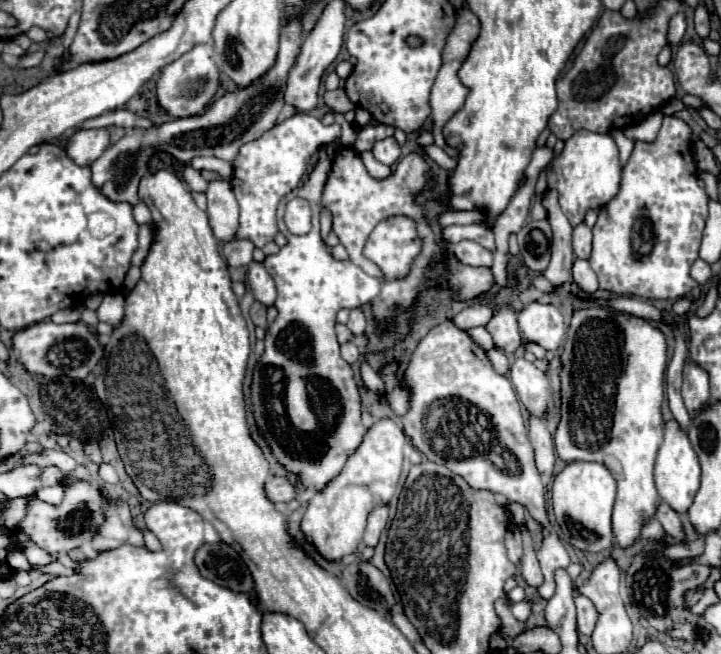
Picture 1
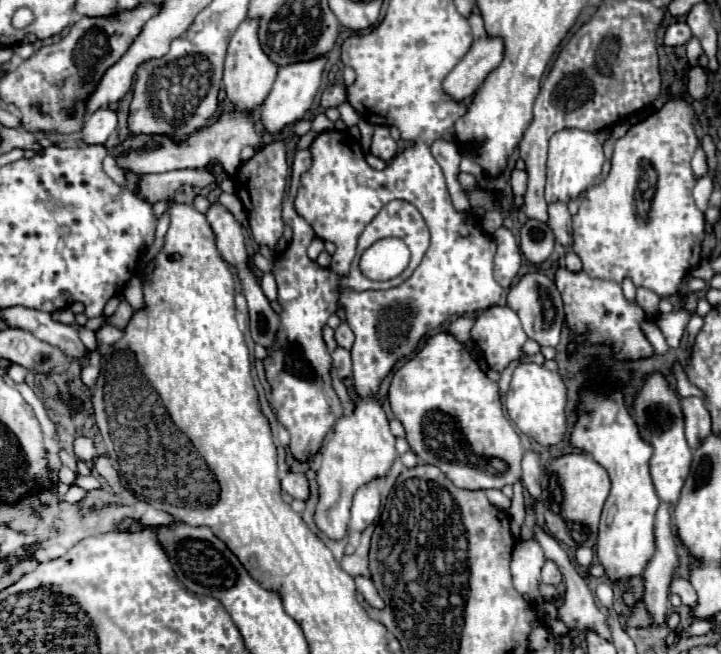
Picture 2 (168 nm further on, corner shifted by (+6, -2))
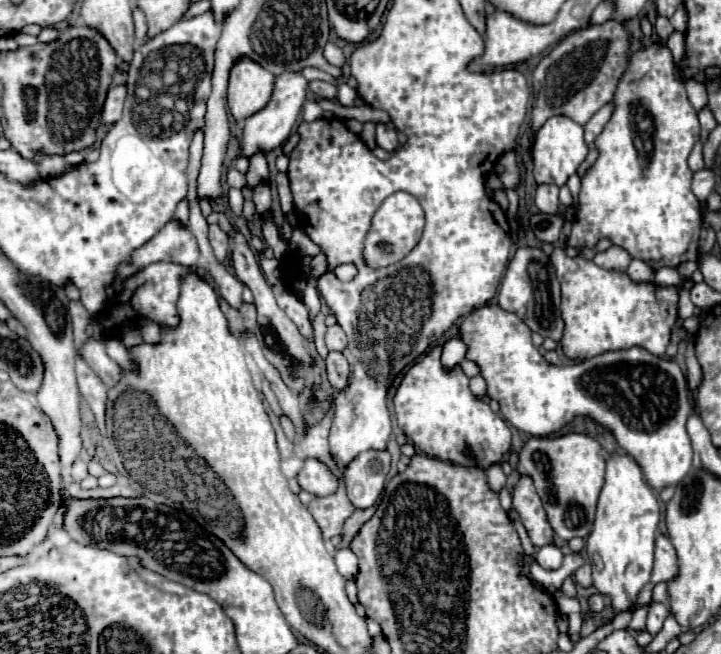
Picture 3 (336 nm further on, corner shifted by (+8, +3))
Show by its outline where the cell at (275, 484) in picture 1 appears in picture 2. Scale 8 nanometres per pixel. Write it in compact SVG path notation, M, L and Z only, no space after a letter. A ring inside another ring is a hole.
M286 474L280 480L280 486L282 486L282 492L286 492L292 498L298 498L298 500L306 500L310 496L308 478L304 474Z

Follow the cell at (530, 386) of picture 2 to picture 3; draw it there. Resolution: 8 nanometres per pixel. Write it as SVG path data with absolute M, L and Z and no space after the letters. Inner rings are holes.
M484 305L472 311L460 325L460 337L468 347L466 359L474 361L480 367L480 375L486 381L486 393L490 399L498 399L500 413L518 429L534 437L546 437L558 433L574 417L586 415L608 429L620 449L624 449L642 469L646 483L660 491L668 485L680 483L680 479L692 467L692 445L686 433L686 419L690 415L688 403L688 385L682 369L676 361L666 357L656 357L642 347L630 347L624 351L606 351L592 359L584 359L576 365L550 365L540 351L532 345L528 325L500 309L498 305Z

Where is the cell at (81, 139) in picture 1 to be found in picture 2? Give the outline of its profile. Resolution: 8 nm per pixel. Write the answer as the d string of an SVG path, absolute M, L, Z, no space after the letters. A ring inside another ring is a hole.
M106 108L106 110L96 110L86 120L80 134L86 144L96 146L96 144L104 144L114 130L116 130L116 114L110 108Z

